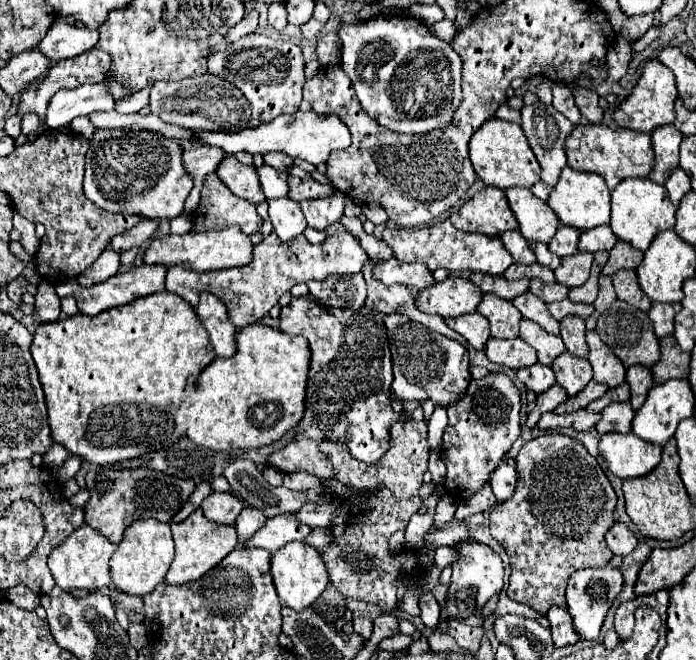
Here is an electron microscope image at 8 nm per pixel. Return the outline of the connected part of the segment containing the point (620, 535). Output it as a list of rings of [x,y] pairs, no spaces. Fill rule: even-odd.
[[[619,521],[607,531],[605,541],[607,541],[609,549],[613,551],[613,555],[621,555],[621,557],[629,555],[637,545],[637,539],[635,539],[633,531],[627,529],[627,525],[623,525]]]

